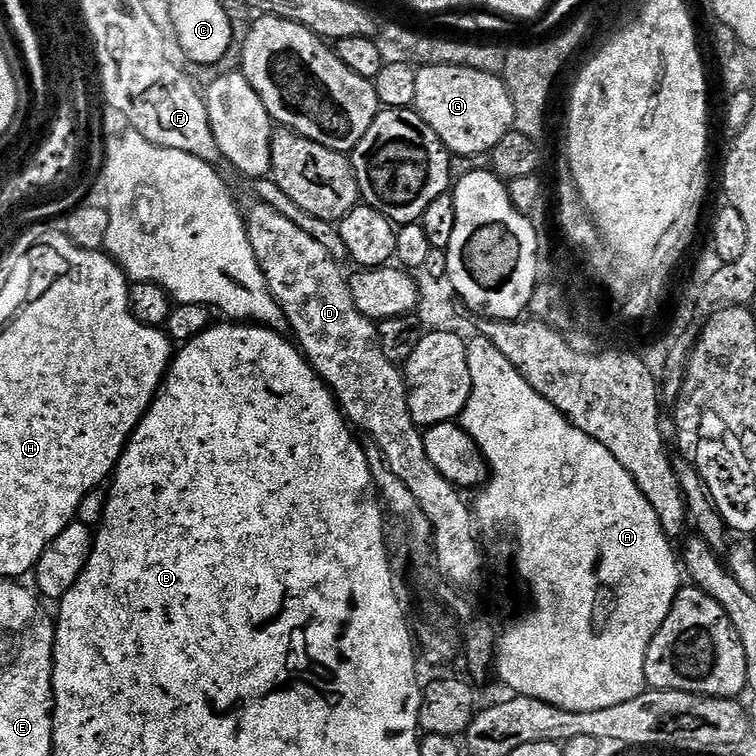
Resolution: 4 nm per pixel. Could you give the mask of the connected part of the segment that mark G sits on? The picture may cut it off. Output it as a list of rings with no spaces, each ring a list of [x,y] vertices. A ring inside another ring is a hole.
[[[430,66],[417,69],[413,107],[438,134],[451,155],[476,156],[491,153],[513,131],[514,104],[503,77],[466,67]]]

